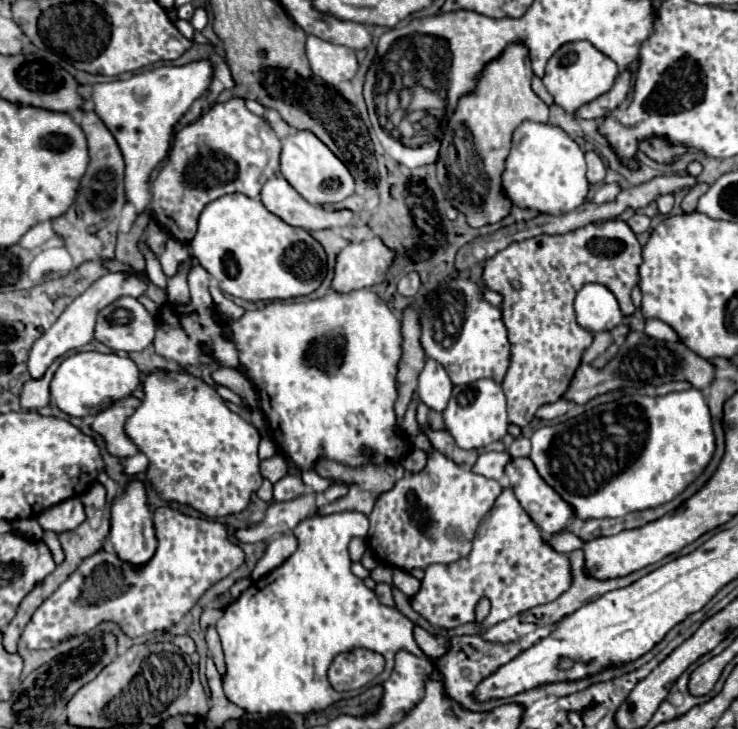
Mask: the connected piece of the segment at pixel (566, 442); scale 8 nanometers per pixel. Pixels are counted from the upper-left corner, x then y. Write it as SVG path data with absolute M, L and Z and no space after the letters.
M696 388L684 390L684 392L670 392L666 396L644 396L644 394L634 394L634 396L622 396L616 402L608 402L608 404L600 404L596 408L592 408L590 412L584 412L576 418L570 418L566 422L560 422L556 426L542 426L532 434L532 452L530 452L530 460L534 462L536 470L540 472L540 476L566 500L574 506L574 512L578 518L590 520L590 518L608 518L608 516L626 516L630 512L638 512L638 510L646 510L646 508L656 508L662 506L670 500L674 500L680 492L684 492L710 464L712 456L716 450L716 436L714 436L714 428L712 428L712 416L708 410L708 404L704 400L704 394Z

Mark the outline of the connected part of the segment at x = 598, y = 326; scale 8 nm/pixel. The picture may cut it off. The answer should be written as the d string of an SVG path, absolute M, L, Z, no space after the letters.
M586 284L574 300L578 324L590 332L612 330L624 322L616 296L604 284Z

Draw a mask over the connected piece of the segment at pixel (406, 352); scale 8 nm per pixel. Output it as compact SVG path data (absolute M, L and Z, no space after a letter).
M414 308L404 310L402 318L402 356L400 366L396 374L396 386L398 386L398 398L394 404L396 412L396 426L400 428L404 412L412 400L412 394L418 384L418 374L424 368L424 350L420 346L420 324L418 314Z

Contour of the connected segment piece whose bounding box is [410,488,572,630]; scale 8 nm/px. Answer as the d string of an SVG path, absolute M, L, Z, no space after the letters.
M504 488L498 500L494 502L494 508L484 520L484 532L476 534L472 552L466 558L460 558L452 564L432 564L426 568L426 576L422 578L422 588L418 594L414 594L414 600L410 598L410 606L424 616L432 626L452 630L460 624L474 622L474 610L476 604L482 598L490 600L490 614L484 618L484 626L490 628L498 622L504 622L520 612L526 612L534 606L546 604L556 600L562 592L566 592L572 584L572 568L568 554L556 552L542 536L540 528L528 518L528 514L522 510L520 502L512 494L510 488Z

